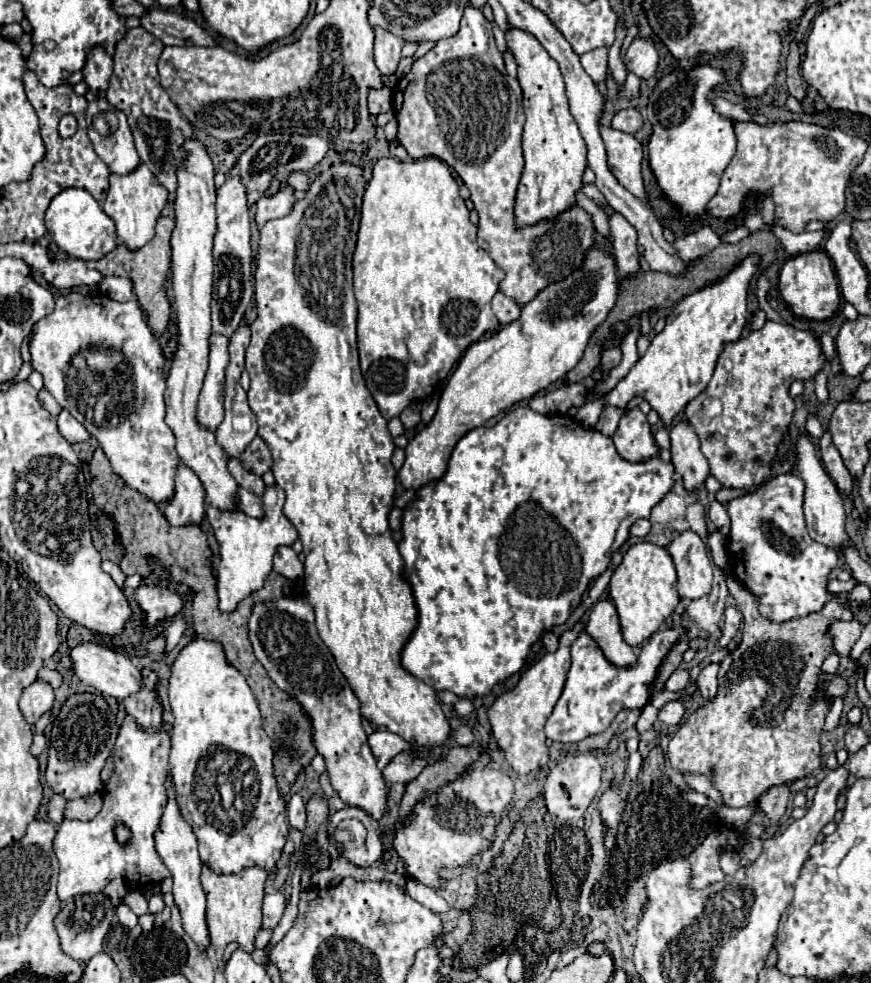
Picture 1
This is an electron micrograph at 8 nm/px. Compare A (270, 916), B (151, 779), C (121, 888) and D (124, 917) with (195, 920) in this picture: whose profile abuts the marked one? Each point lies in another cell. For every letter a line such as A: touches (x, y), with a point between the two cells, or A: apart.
A: apart
B: touches (157, 829)
C: apart
D: apart

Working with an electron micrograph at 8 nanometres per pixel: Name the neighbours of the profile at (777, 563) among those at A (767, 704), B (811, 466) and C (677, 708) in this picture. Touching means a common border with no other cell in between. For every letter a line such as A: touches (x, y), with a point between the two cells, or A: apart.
A: touches (772, 619)
B: touches (805, 519)
C: apart

